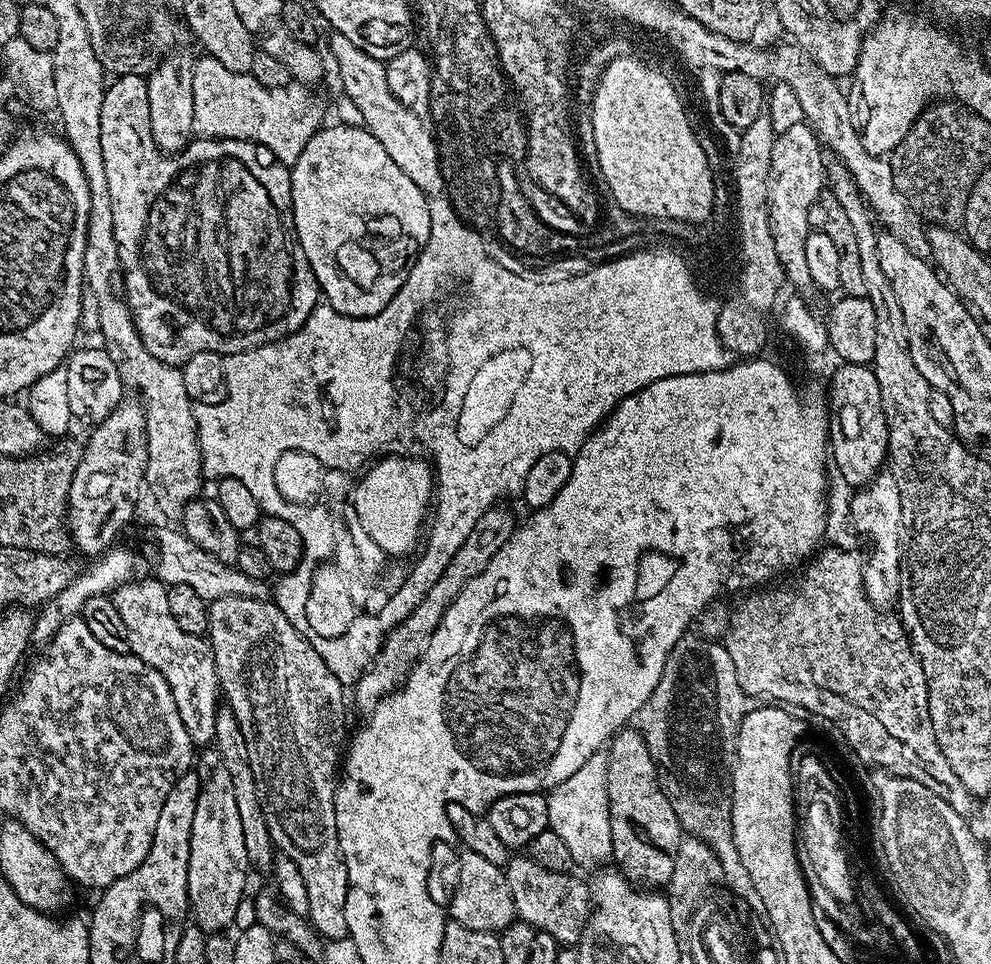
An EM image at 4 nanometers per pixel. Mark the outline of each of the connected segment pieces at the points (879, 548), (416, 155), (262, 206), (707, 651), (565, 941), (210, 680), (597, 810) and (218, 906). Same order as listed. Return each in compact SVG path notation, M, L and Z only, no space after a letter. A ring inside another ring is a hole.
M882 470L869 484L865 484L864 487L859 489L859 491L857 491L853 496L856 497L854 497L852 500L852 524L857 528L858 531L861 532L862 535L865 536L866 539L868 539L868 544L870 547L872 547L872 549L870 549L868 552L868 560L866 556L866 559L863 561L864 589L866 590L870 603L876 605L877 609L884 610L887 609L884 608L887 606L887 604L895 605L900 598L900 562L902 559L902 498L898 494L898 482L892 476L891 471Z
M332 32L329 37L330 52L336 60L342 88L360 114L363 127L374 134L374 138L385 147L386 154L426 196L441 195L444 192L444 179L440 168L439 144L429 123L416 112L402 106L390 93L383 61L358 49L345 35Z
M117 76L105 87L102 98L102 162L106 162L106 182L110 182L110 210L114 210L114 242L118 242L122 291L128 302L128 309L132 312L132 320L136 323L138 334L142 342L146 342L146 350L150 350L154 358L162 358L162 362L167 364L182 366L190 358L194 358L194 354L231 354L245 352L259 344L272 344L284 336L289 336L291 332L297 332L306 322L306 318L310 318L314 306L321 303L320 283L314 278L314 270L298 242L294 226L292 174L289 165L283 164L274 153L266 150L266 146L253 144L250 140L196 138L180 152L165 154L156 147L154 134L151 133L147 79L142 76ZM268 320L272 322L272 328L252 332L248 336L248 328L254 328Z
M686 634L670 650L662 678L654 686L654 694L646 698L638 713L638 731L650 750L650 758L656 764L656 774L660 778L660 789L668 795L674 814L678 814L681 829L689 837L696 837L717 855L722 864L724 885L739 903L744 903L758 918L764 916L762 898L754 887L754 878L746 871L746 866L738 858L738 846L734 846L732 833L732 798L730 795L730 765L736 751L736 735L742 718L750 710L750 698L734 674L734 662L720 640L708 640L699 634Z
M516 854L503 865L504 877L510 884L510 894L514 897L517 917L538 932L552 935L562 946L576 946L580 943L582 912L580 916L580 896L587 897L589 885L584 884L572 872L555 872L538 866L527 854Z
M134 579L111 593L111 597L126 625L130 638L128 652L142 658L142 662L146 662L154 670L158 670L162 678L166 678L170 694L174 694L174 704L178 706L182 724L186 726L193 745L211 745L216 738L216 709L222 700L211 643L204 636L186 634L186 630L182 630L182 626L174 622L174 617L170 614L168 589L163 579Z
M601 750L590 754L582 767L574 770L566 782L554 786L547 793L548 826L558 834L572 855L573 865L599 869L612 860L610 838L610 806L608 805L608 753Z
M214 746L201 749L194 770L200 786L191 830L190 865L187 866L188 903L193 923L206 934L220 934L235 923L238 904L246 896L246 870L249 871L250 865L233 783L221 752Z

